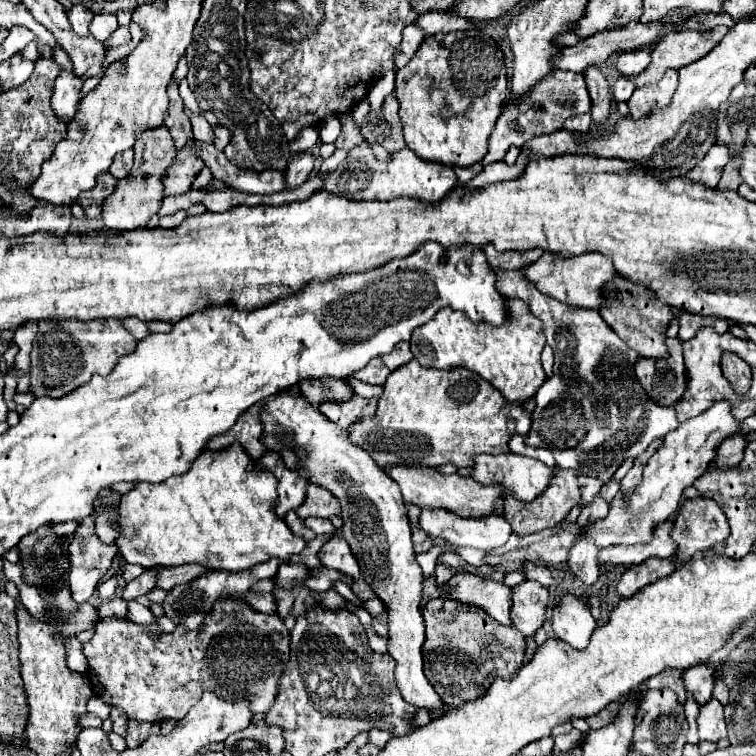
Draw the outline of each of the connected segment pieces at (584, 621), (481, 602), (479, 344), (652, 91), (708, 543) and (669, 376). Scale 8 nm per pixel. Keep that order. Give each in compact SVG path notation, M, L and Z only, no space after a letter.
M566 595L552 613L552 629L558 639L574 649L586 649L596 621L580 597Z
M456 573L448 585L450 585L450 589L452 589L450 593L452 593L452 597L456 597L456 601L478 605L490 617L494 617L498 623L512 627L510 587L506 587L504 583L484 579L478 575L470 575L470 573Z
M508 297L508 319L502 325L486 325L470 321L462 311L440 309L426 325L414 329L410 347L414 357L424 367L452 369L464 365L480 373L492 383L508 401L528 401L536 395L546 381L540 353L546 345L542 335L542 323L530 313L528 305L518 297Z
M670 69L664 75L664 79L658 81L656 85L644 85L642 89L636 89L628 99L628 107L630 107L628 117L642 119L646 113L652 113L654 109L662 109L670 105L676 85L678 85L678 73Z
M700 497L688 499L678 509L672 537L678 543L678 561L686 563L696 551L706 551L726 539L730 527L716 501Z
M666 339L670 357L664 359L642 359L634 371L648 393L658 405L676 405L684 393L684 361L680 339Z

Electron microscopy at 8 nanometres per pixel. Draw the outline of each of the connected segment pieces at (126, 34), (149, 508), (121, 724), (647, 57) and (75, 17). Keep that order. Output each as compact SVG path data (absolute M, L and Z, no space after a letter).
M118 27L116 33L106 41L106 47L112 49L112 47L118 47L118 45L126 45L126 43L130 43L130 39L132 39L130 29L128 27Z
M232 445L230 449L218 453L206 449L194 461L188 473L170 477L158 485L136 483L132 491L122 495L118 517L114 519L114 523L118 525L116 545L120 547L120 553L128 563L138 563L144 569L150 569L154 565L172 567L198 563L218 571L242 571L276 557L282 561L276 575L276 587L290 589L292 581L304 583L310 569L302 563L290 563L290 559L304 549L306 541L302 537L294 537L288 525L274 515L272 507L276 501L276 485L278 481L272 477L272 473L268 469L258 469L256 461L250 461L250 457L246 457L242 445Z
M112 707L110 717L112 717L112 721L114 721L114 733L120 735L120 737L126 737L126 727L128 727L126 711L124 711L124 709L118 709L118 707Z
M638 49L638 51L632 51L632 53L622 53L618 55L618 71L622 75L638 75L642 73L652 61L652 55L650 55L650 49Z
M74 5L74 9L70 9L70 13L68 13L68 21L72 23L74 33L78 33L78 35L82 35L82 37L90 35L88 27L90 27L92 17L94 17L94 15L92 15L90 9L86 9L84 5Z

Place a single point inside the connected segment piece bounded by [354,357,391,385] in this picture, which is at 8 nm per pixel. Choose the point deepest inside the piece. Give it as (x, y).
(375, 372)

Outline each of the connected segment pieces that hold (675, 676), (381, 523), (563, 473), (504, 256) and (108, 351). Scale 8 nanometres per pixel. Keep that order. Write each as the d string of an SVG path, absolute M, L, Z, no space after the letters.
M666 669L666 671L658 673L656 677L648 679L644 683L644 687L648 687L648 689L664 689L664 687L668 687L680 697L680 701L684 701L686 691L684 691L684 685L682 685L682 673L684 673L682 669Z
M282 391L270 397L262 411L262 421L268 451L278 453L290 469L298 469L304 477L312 479L314 485L338 497L344 519L342 535L360 563L362 579L388 609L388 653L396 661L396 685L402 699L418 709L426 709L432 717L442 715L446 705L422 671L424 619L420 613L420 599L424 575L412 549L410 523L400 487L378 469L364 449L358 449L358 445L350 441L348 433L322 417L302 395Z
M556 469L548 489L542 495L538 495L534 501L520 503L514 497L504 497L504 519L512 525L512 531L518 537L524 537L542 531L546 527L560 525L576 505L580 505L580 489L576 483L576 473L572 469Z
M486 245L484 247L484 253L488 257L488 265L492 269L502 269L502 271L508 271L508 269L522 269L530 263L534 263L536 259L540 259L544 255L542 249L530 249L530 251L504 251L504 253L498 253L492 245Z
M42 319L38 323L38 335L32 343L30 353L30 393L34 397L64 397L72 389L78 389L94 373L106 377L120 357L132 353L136 349L136 341L130 333L122 333L122 323L114 319L94 319L94 321L78 321L78 319Z

